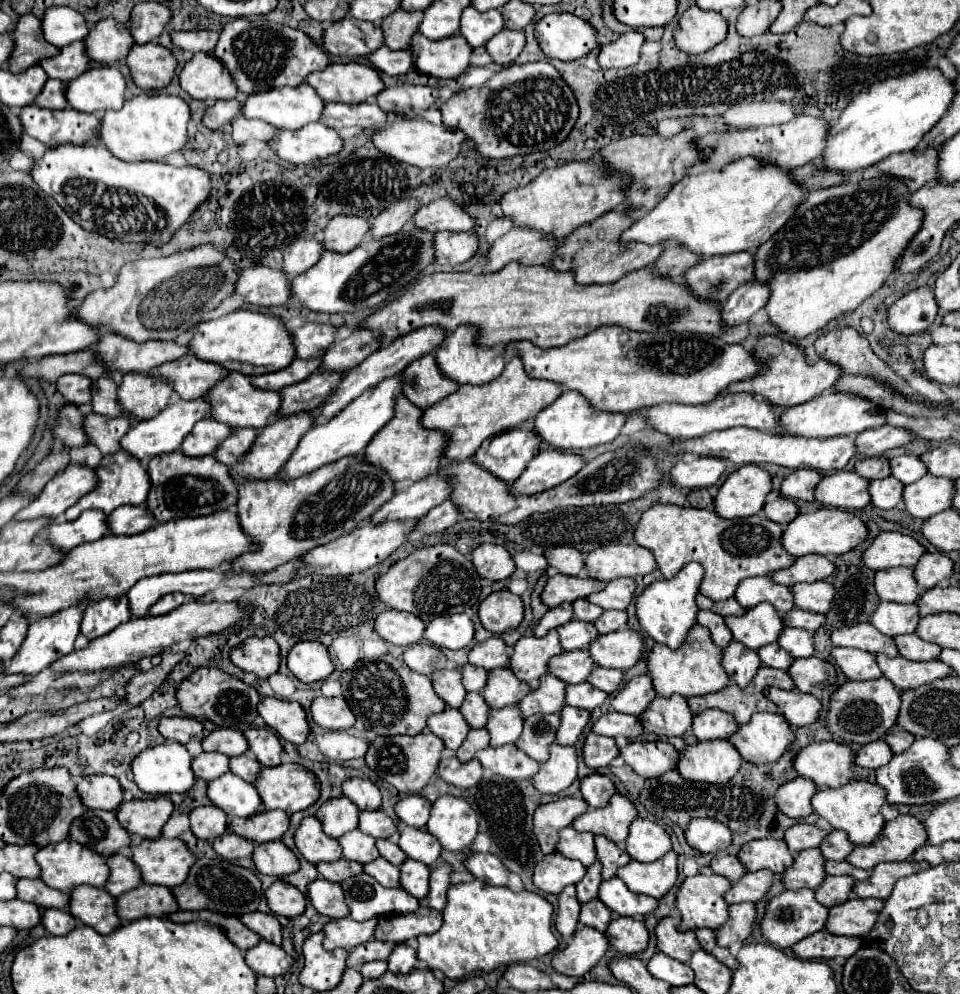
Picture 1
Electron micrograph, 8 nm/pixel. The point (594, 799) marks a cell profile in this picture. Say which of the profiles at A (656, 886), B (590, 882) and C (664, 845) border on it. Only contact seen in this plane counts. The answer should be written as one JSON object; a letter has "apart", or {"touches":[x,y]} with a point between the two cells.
{"A":"apart","B":"apart","C":"apart"}

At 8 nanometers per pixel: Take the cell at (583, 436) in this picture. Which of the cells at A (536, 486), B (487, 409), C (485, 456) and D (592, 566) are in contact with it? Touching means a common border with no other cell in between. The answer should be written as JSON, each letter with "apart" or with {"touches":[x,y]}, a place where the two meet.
{"A":{"touches":[563,449]},"B":{"touches":[547,405]},"C":{"touches":[536,432]},"D":"apart"}

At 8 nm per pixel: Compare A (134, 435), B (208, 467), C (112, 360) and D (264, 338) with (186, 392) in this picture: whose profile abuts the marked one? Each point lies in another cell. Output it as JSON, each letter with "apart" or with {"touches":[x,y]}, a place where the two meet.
{"A":{"touches":[189,399]},"B":"apart","C":{"touches":[168,361]},"D":{"touches":[210,361]}}

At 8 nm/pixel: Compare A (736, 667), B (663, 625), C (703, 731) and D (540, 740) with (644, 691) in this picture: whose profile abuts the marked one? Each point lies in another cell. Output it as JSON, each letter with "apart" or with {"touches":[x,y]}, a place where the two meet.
{"A":"apart","B":"apart","C":"apart","D":"apart"}

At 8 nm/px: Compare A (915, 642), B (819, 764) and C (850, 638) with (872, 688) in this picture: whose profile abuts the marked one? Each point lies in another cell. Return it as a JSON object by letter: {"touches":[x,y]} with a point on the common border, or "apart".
{"A":"apart","B":{"touches":[844,742]},"C":"apart"}

